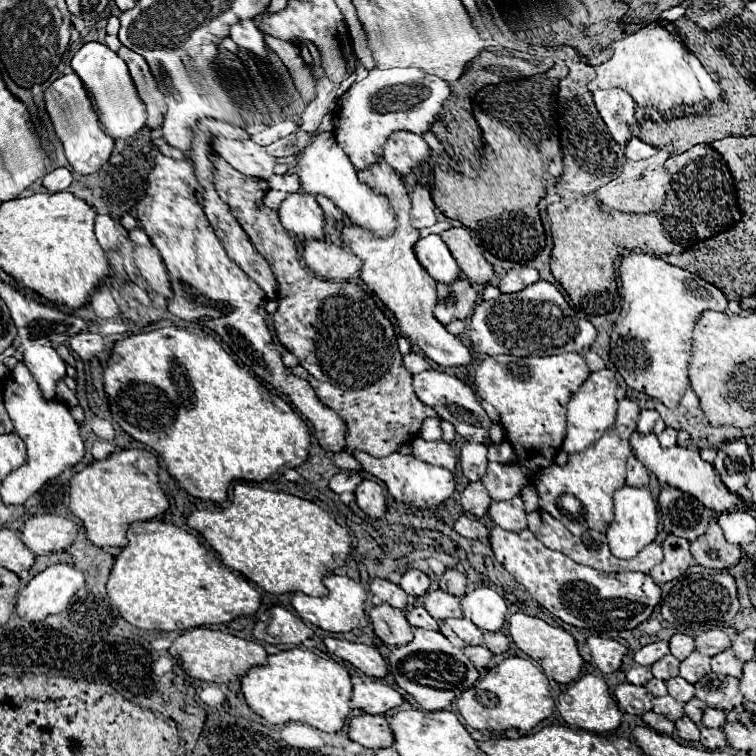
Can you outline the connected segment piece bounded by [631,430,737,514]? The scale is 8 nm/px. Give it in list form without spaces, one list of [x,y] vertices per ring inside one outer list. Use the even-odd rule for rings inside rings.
[[[637,430],[631,434],[631,448],[633,454],[637,456],[637,460],[657,476],[659,482],[665,482],[667,486],[679,488],[691,496],[695,496],[705,508],[713,510],[715,514],[719,512],[729,512],[735,508],[737,504],[737,494],[727,492],[727,488],[723,488],[723,484],[719,484],[719,476],[715,476],[715,468],[705,462],[699,456],[697,448],[685,448],[685,446],[671,446],[671,448],[663,448],[657,440],[655,432],[649,434],[639,434]]]

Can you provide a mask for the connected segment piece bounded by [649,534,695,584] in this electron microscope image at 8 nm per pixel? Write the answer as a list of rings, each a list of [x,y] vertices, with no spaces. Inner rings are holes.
[[[669,534],[661,546],[663,546],[665,558],[661,564],[657,564],[649,572],[649,576],[655,580],[655,584],[665,584],[665,582],[680,579],[680,576],[685,575],[687,568],[695,563],[689,552],[689,542],[683,538]]]

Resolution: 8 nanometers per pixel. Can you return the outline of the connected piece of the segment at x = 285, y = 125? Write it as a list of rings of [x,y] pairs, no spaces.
[[[285,120],[285,122],[279,122],[279,124],[269,126],[267,130],[259,132],[259,134],[255,134],[255,136],[251,136],[251,138],[253,138],[257,144],[267,146],[267,144],[271,144],[271,142],[279,140],[279,138],[285,138],[285,136],[293,134],[297,128],[299,128],[299,124],[297,124],[297,122],[293,122],[293,120]]]

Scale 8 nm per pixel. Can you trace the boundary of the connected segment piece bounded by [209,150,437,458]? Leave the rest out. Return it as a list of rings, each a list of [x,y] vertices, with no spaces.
[[[209,150],[209,158],[215,170],[215,188],[223,202],[229,204],[233,216],[243,226],[243,230],[253,240],[255,248],[269,262],[275,278],[277,278],[277,302],[279,308],[273,314],[273,326],[279,342],[299,358],[299,364],[309,372],[309,384],[313,386],[317,398],[333,408],[347,422],[347,452],[363,450],[375,458],[389,456],[399,446],[409,444],[419,436],[421,422],[425,418],[437,416],[433,408],[423,404],[411,386],[411,372],[403,366],[403,356],[397,348],[397,336],[393,324],[381,312],[371,294],[367,294],[361,286],[351,282],[331,282],[315,276],[307,268],[301,266],[301,258],[297,254],[293,238],[281,226],[275,210],[263,204],[263,196],[269,190],[265,180],[245,176],[229,166],[217,152]]]

